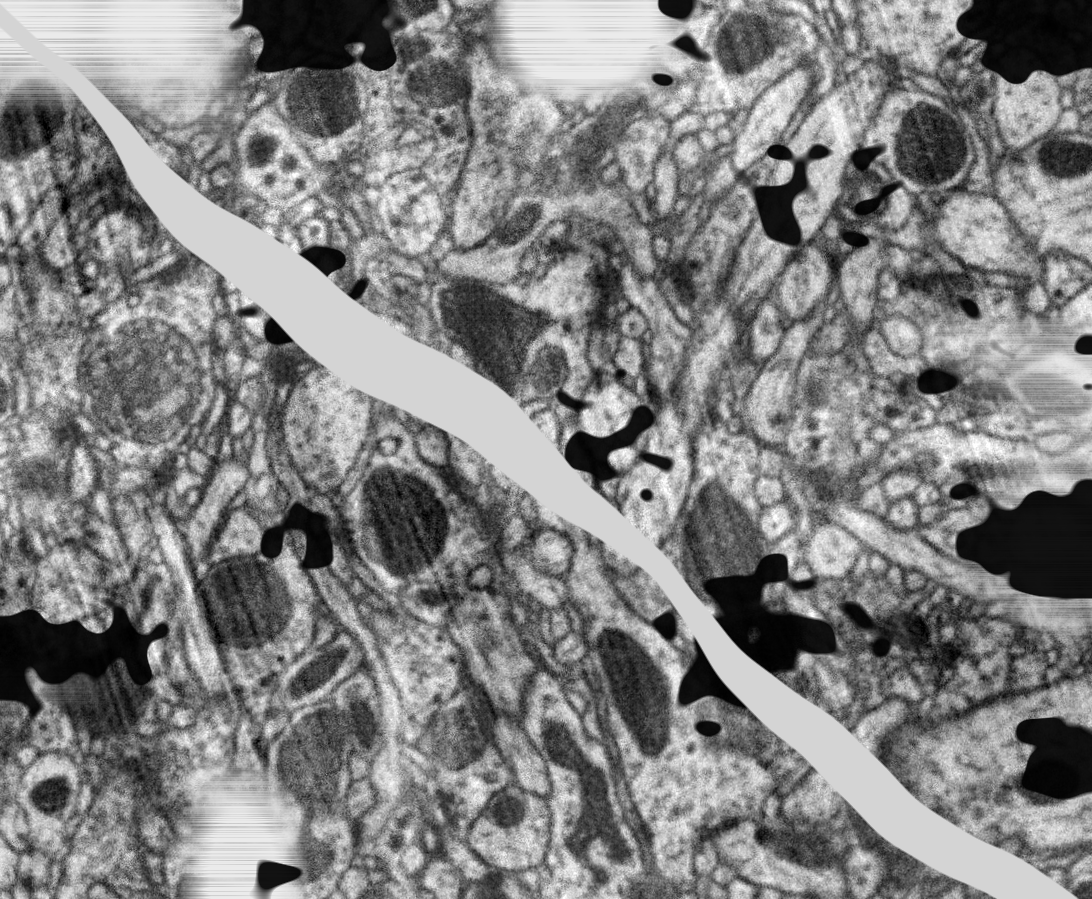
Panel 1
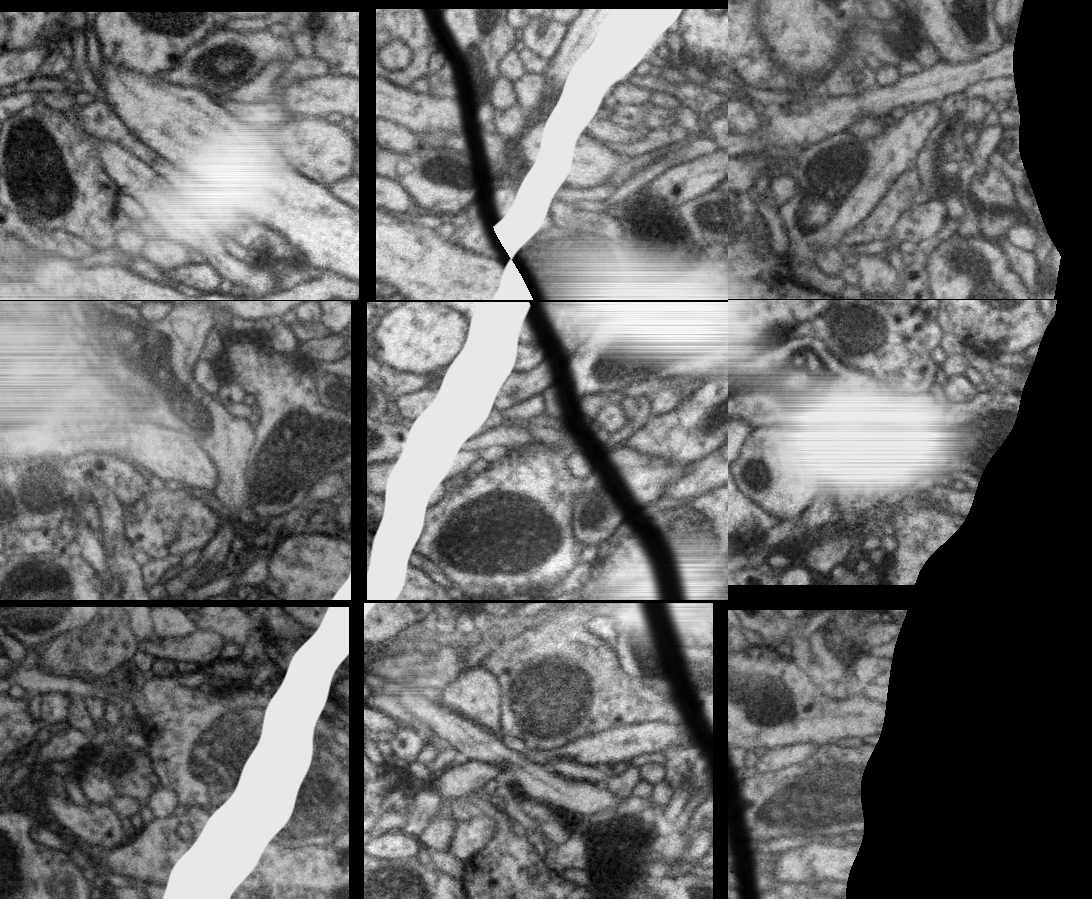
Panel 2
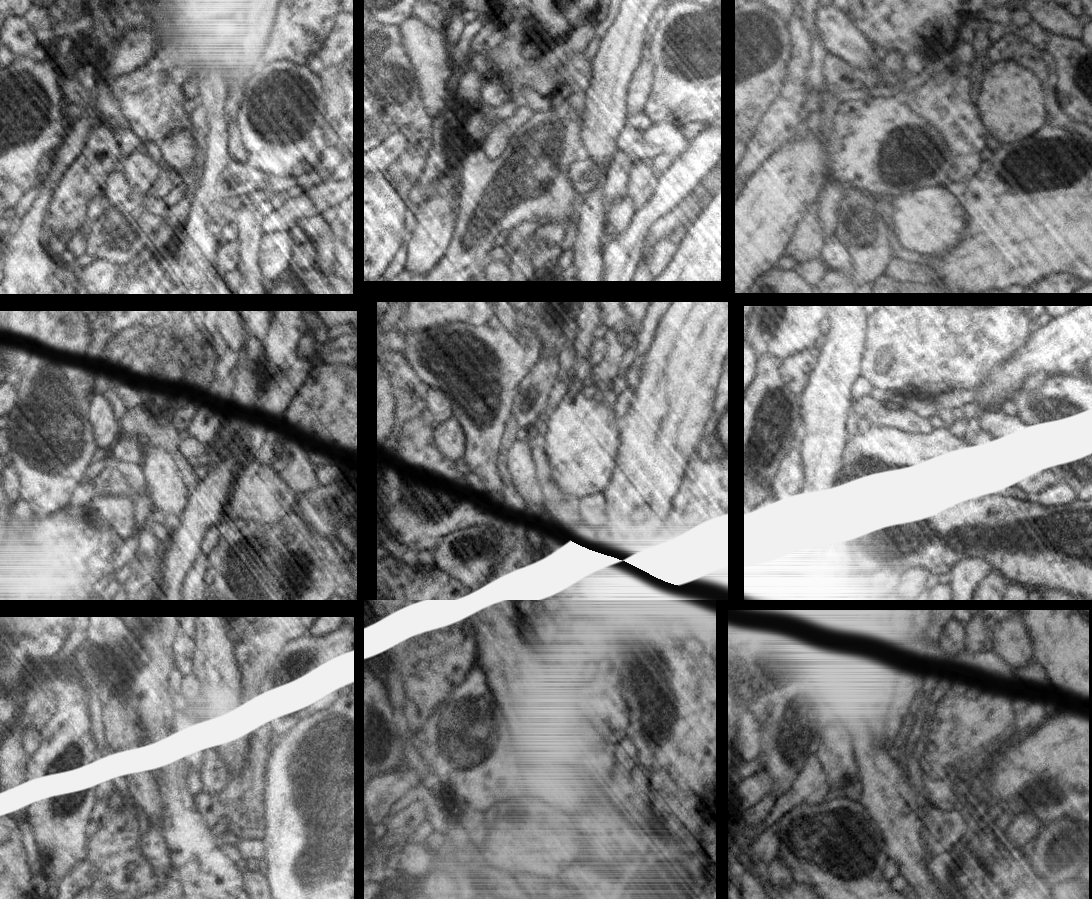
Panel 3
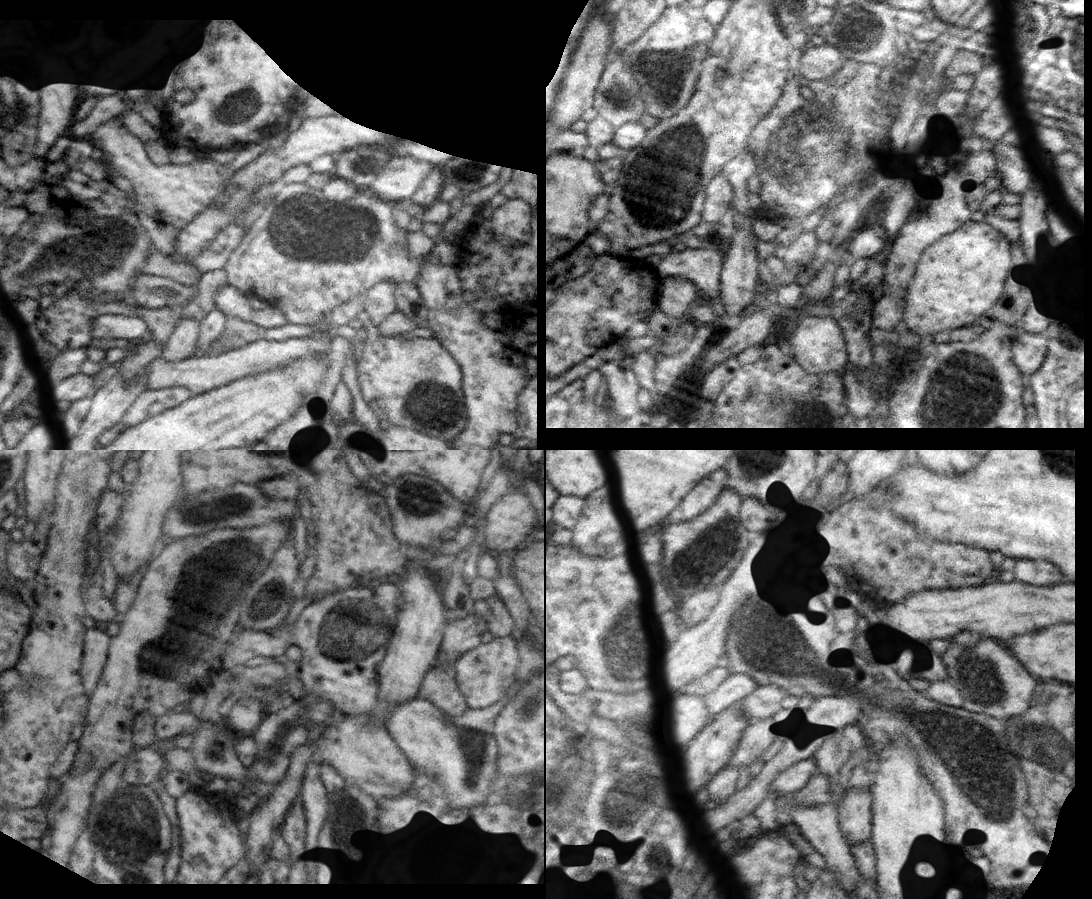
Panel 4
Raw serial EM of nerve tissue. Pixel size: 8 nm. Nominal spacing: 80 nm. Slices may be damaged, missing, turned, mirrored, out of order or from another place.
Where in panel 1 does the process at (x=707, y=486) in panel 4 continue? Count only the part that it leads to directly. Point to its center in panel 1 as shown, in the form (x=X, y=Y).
(x=767, y=332)

